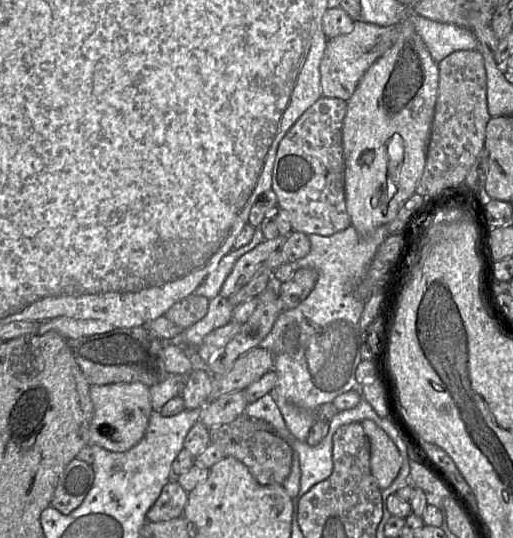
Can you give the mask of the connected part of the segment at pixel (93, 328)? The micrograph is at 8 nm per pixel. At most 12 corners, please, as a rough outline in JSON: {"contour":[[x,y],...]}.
{"contour":[[57,317],[39,322],[37,334],[55,331],[65,339],[106,333],[101,320]]}

